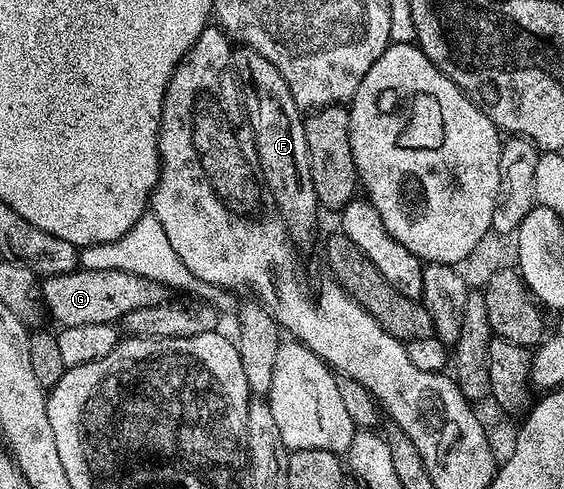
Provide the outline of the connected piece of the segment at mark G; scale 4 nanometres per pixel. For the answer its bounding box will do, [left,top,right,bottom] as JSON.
[40,267,166,326]

